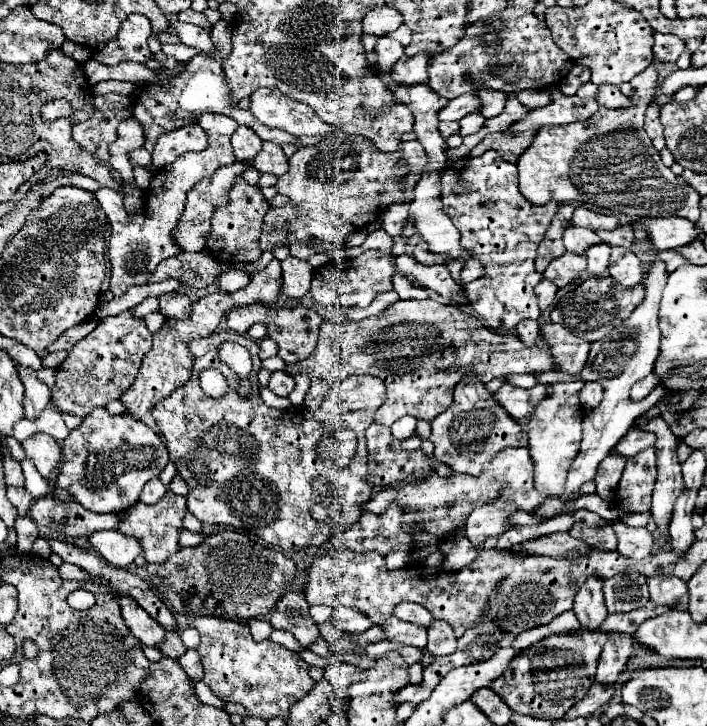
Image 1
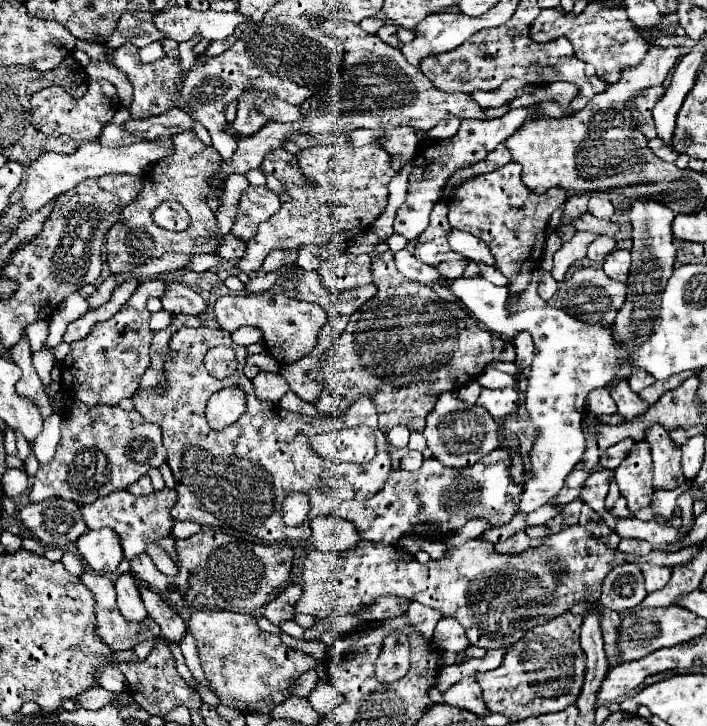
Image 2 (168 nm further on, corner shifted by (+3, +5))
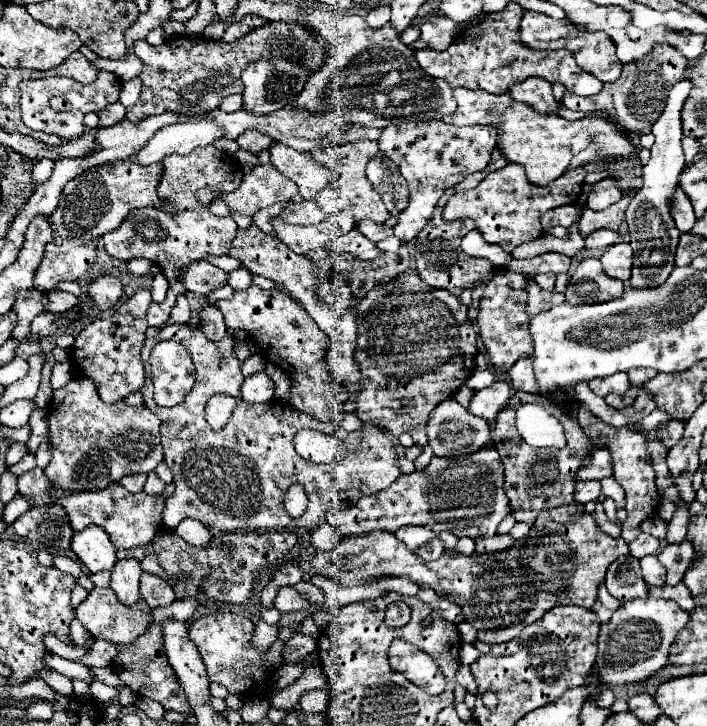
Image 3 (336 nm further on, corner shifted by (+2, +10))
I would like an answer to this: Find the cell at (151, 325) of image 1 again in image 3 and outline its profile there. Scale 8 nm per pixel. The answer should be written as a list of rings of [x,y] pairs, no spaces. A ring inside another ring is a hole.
[[[212,145],[198,147],[188,155],[164,157],[164,167],[166,169],[158,185],[158,197],[164,201],[172,201],[174,213],[166,213],[156,207],[134,209],[120,223],[118,229],[102,235],[104,247],[114,259],[130,261],[130,259],[142,257],[162,267],[170,283],[170,295],[166,295],[162,303],[152,303],[148,307],[148,325],[154,325],[154,327],[160,327],[166,323],[170,309],[176,303],[176,297],[186,293],[184,283],[180,283],[180,273],[184,273],[184,269],[188,269],[192,261],[204,259],[206,255],[226,255],[232,245],[232,239],[236,237],[236,229],[238,229],[236,223],[228,217],[216,217],[206,207],[202,207],[196,201],[194,191],[202,187],[208,187],[212,191],[236,191],[244,179],[242,165],[238,165],[232,155],[222,153]]]

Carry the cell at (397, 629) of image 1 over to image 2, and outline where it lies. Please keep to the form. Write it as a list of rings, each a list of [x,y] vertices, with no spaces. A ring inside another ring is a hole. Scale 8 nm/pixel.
[[[411,602],[407,616],[411,620],[411,626],[415,626],[415,630],[419,630],[419,634],[423,634],[423,638],[431,638],[433,628],[435,628],[437,620],[441,618],[441,612],[421,606],[419,602]]]

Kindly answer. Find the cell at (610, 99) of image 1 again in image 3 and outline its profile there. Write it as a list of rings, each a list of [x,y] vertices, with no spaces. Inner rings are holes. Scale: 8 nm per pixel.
[[[508,3],[506,7],[496,13],[490,13],[484,22],[480,22],[474,29],[465,29],[456,37],[456,41],[442,53],[438,51],[416,51],[416,61],[420,67],[432,75],[448,81],[452,87],[466,87],[466,89],[484,89],[488,93],[502,95],[512,85],[528,79],[528,77],[542,77],[550,83],[562,83],[574,95],[596,95],[602,89],[602,83],[582,71],[572,53],[566,49],[558,51],[538,51],[530,49],[520,43],[518,39],[518,25],[522,19],[524,9],[517,3]]]

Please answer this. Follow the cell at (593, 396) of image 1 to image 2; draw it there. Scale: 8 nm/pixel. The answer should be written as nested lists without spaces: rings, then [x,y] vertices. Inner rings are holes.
[[[595,388],[587,396],[587,406],[593,414],[615,414],[617,406],[607,388]]]

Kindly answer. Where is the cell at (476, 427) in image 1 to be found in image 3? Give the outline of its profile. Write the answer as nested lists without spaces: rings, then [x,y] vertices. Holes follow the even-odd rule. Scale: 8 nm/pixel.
[[[452,397],[434,409],[430,419],[446,419],[436,427],[430,427],[432,421],[428,421],[428,445],[438,457],[476,453],[490,441],[488,421],[474,417]]]

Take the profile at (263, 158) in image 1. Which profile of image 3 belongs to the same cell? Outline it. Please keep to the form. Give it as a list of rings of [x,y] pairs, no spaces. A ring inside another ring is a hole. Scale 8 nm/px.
[[[272,143],[270,161],[282,175],[296,183],[304,200],[313,199],[328,181],[338,175],[334,169],[312,161],[310,153],[300,153],[282,143]]]

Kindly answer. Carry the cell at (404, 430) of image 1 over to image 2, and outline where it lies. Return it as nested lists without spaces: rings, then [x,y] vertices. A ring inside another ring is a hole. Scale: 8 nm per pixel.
[[[403,424],[391,428],[391,430],[387,432],[387,440],[389,440],[395,448],[405,448],[407,442],[409,442],[409,428],[403,426]]]

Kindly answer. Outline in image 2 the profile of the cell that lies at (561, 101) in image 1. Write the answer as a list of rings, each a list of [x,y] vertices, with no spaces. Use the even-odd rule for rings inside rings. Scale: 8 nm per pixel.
[[[545,100],[545,102],[537,102],[533,106],[509,110],[505,116],[493,118],[493,120],[461,120],[461,126],[453,138],[445,138],[445,140],[423,138],[423,140],[419,140],[419,146],[417,146],[417,152],[413,158],[413,172],[409,176],[409,194],[407,194],[407,200],[399,206],[397,216],[395,216],[395,224],[393,224],[395,234],[405,236],[407,240],[417,238],[427,228],[429,212],[433,210],[435,202],[439,200],[439,190],[445,186],[449,176],[463,166],[483,160],[487,152],[491,152],[497,144],[505,142],[511,134],[515,134],[515,130],[519,130],[519,126],[523,126],[525,120],[539,118],[539,116],[567,118],[571,114],[573,114],[571,106],[563,108],[555,100]]]

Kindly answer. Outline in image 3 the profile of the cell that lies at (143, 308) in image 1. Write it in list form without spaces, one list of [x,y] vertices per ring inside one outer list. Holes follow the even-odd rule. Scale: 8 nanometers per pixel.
[[[158,273],[152,279],[152,299],[162,301],[166,297],[166,291],[168,291],[168,281],[166,281],[166,277],[162,273]]]

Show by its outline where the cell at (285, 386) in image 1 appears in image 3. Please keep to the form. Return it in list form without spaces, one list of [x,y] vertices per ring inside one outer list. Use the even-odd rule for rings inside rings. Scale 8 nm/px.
[[[256,373],[248,379],[244,379],[242,389],[240,389],[240,399],[250,405],[268,403],[268,401],[272,401],[272,395],[274,395],[274,385],[266,373]]]

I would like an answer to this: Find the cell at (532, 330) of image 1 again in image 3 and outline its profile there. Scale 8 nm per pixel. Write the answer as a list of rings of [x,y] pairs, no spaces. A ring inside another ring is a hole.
[[[522,357],[520,361],[516,361],[516,365],[510,369],[508,373],[510,385],[514,391],[526,391],[526,393],[538,393],[538,385],[536,385],[536,377],[532,373],[532,359],[530,357]]]

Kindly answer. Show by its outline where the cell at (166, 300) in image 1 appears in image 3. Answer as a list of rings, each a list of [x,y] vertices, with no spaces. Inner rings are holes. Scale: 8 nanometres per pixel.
[[[212,305],[202,307],[202,311],[200,311],[200,325],[202,325],[204,335],[206,335],[210,341],[220,341],[222,337],[234,333],[234,331],[226,329],[222,313],[220,313],[216,307],[212,307]]]

